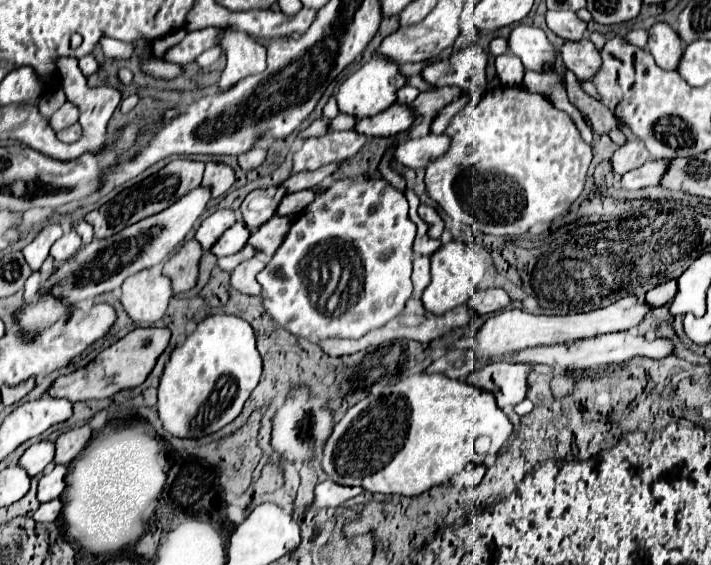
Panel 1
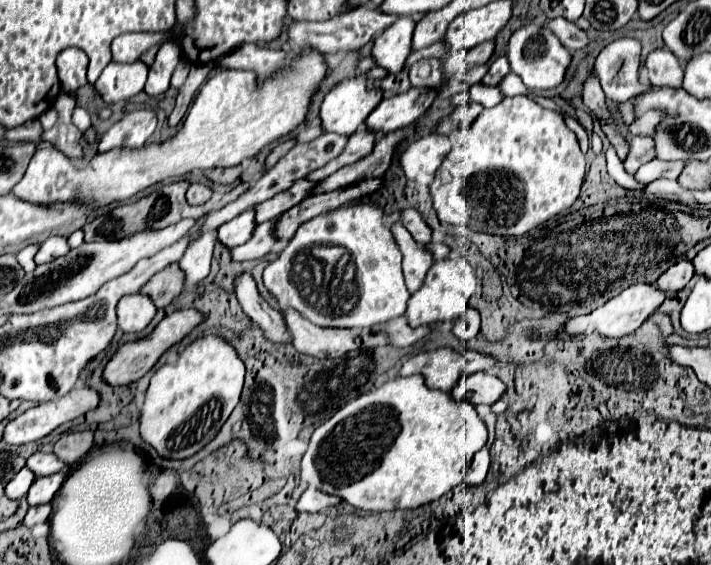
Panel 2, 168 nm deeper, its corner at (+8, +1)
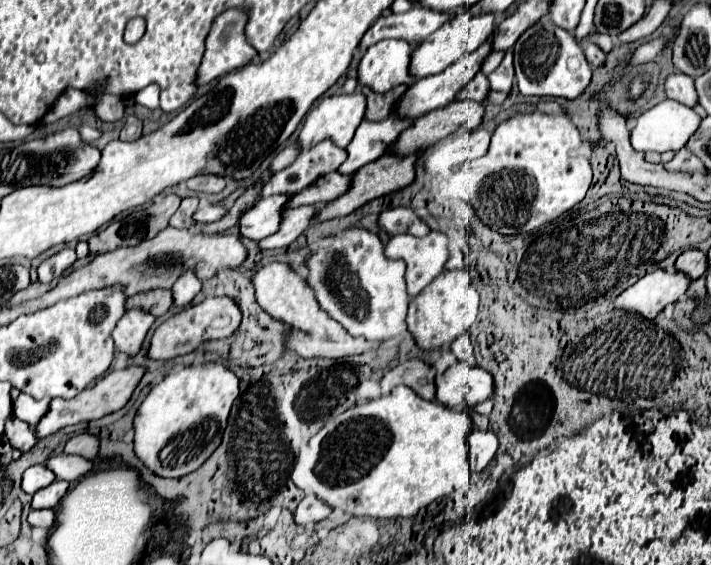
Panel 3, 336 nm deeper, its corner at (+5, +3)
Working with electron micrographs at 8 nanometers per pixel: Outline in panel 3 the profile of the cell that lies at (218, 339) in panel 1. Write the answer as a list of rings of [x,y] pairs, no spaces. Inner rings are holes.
[[[216,363],[186,367],[182,373],[168,373],[144,399],[136,417],[134,417],[134,453],[136,457],[158,477],[164,479],[180,479],[194,469],[202,467],[202,463],[214,453],[220,445],[222,433],[226,429],[226,419],[232,409],[234,399],[238,397],[238,377]]]

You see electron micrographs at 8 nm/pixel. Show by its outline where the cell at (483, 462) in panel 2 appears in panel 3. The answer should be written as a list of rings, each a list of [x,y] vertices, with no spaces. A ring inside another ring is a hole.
[[[474,429],[468,435],[468,459],[470,459],[470,471],[480,473],[496,455],[498,439],[492,431],[478,431]]]

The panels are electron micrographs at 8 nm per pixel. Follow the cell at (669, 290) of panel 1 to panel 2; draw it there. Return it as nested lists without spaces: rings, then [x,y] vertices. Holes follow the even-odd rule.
[[[679,261],[673,267],[669,267],[659,279],[657,279],[657,289],[663,293],[677,293],[681,291],[689,281],[693,279],[693,267],[691,261]]]

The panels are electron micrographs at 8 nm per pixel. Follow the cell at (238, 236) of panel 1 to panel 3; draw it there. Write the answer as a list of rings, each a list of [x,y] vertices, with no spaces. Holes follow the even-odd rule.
[[[270,195],[266,199],[260,199],[250,211],[246,211],[240,219],[240,235],[260,241],[272,233],[282,223],[284,205],[290,201],[290,195]]]

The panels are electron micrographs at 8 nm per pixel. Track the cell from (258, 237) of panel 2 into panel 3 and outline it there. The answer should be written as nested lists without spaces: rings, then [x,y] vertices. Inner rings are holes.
[[[306,205],[306,207],[296,207],[290,209],[290,213],[286,213],[286,221],[282,221],[282,227],[260,241],[262,249],[280,249],[290,245],[292,241],[296,241],[296,237],[300,237],[314,221],[316,213],[320,211],[320,207],[316,205]]]

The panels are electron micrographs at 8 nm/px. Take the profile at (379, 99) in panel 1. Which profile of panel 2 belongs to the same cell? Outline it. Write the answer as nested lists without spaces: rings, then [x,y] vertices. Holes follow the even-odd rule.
[[[365,75],[343,79],[321,103],[321,123],[325,131],[351,135],[383,99],[383,91],[369,85]]]

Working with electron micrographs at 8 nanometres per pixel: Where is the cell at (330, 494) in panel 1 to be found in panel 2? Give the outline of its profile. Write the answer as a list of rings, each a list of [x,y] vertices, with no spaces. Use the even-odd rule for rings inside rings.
[[[307,489],[301,499],[297,501],[297,511],[307,511],[307,513],[319,513],[327,511],[333,505],[339,505],[341,499],[335,495],[327,495],[319,489]]]

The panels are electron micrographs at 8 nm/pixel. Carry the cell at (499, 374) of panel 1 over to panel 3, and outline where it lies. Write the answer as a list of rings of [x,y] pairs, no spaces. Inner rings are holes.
[[[456,363],[448,367],[442,375],[436,375],[436,399],[450,407],[462,409],[462,403],[474,407],[486,401],[492,391],[492,375],[478,367],[468,367],[468,363]]]

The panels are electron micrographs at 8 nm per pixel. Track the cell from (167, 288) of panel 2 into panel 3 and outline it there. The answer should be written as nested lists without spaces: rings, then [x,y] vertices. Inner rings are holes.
[[[154,289],[154,291],[146,291],[146,293],[138,293],[130,299],[126,299],[126,309],[142,309],[146,313],[152,313],[154,317],[160,317],[164,313],[170,311],[170,305],[172,305],[172,297],[170,297],[170,291],[166,289]]]

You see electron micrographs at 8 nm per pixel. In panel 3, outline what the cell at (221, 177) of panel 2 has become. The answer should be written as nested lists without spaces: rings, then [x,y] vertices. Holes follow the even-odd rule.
[[[198,175],[186,181],[186,187],[192,191],[202,191],[202,193],[220,193],[226,185],[226,179],[214,177],[214,175]]]

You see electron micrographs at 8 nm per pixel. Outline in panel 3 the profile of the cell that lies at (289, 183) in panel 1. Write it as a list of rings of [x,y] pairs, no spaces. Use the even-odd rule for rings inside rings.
[[[388,117],[384,121],[362,121],[354,139],[346,147],[348,159],[340,165],[340,173],[356,173],[360,167],[378,161],[396,143],[402,131],[412,125],[406,117]]]

